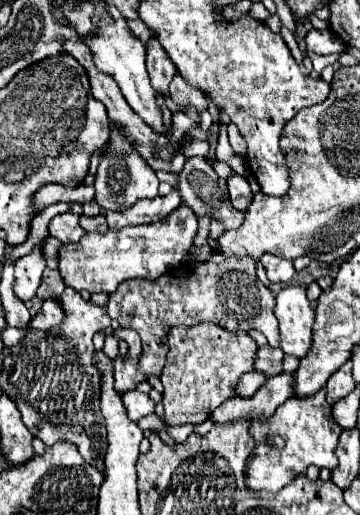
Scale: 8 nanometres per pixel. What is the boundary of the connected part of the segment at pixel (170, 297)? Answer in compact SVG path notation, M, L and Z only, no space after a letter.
M214 252L212 260L206 264L198 264L198 274L188 274L180 270L178 274L164 274L156 280L126 280L118 286L106 304L110 318L118 320L122 328L132 328L142 338L142 356L140 356L140 372L150 376L160 376L166 354L168 340L162 330L164 324L198 324L198 322L214 322L230 332L248 332L258 328L270 342L270 346L278 346L278 322L274 316L274 296L272 292L258 280L256 262L252 258L224 258Z

